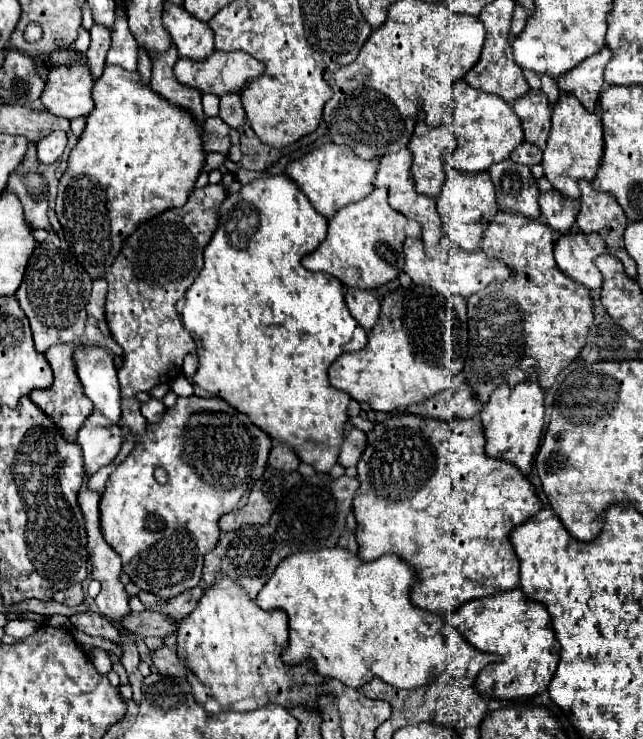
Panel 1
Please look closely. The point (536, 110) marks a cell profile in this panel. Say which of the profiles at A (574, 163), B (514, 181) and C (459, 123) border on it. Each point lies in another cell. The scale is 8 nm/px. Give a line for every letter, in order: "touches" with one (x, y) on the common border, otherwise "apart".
A: touches (549, 128)
B: apart
C: touches (519, 121)

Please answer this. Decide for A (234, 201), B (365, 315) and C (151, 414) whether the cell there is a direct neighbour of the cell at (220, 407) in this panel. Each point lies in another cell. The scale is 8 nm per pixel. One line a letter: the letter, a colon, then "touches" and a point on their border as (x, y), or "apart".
A: touches (246, 415)
B: apart
C: touches (160, 418)

